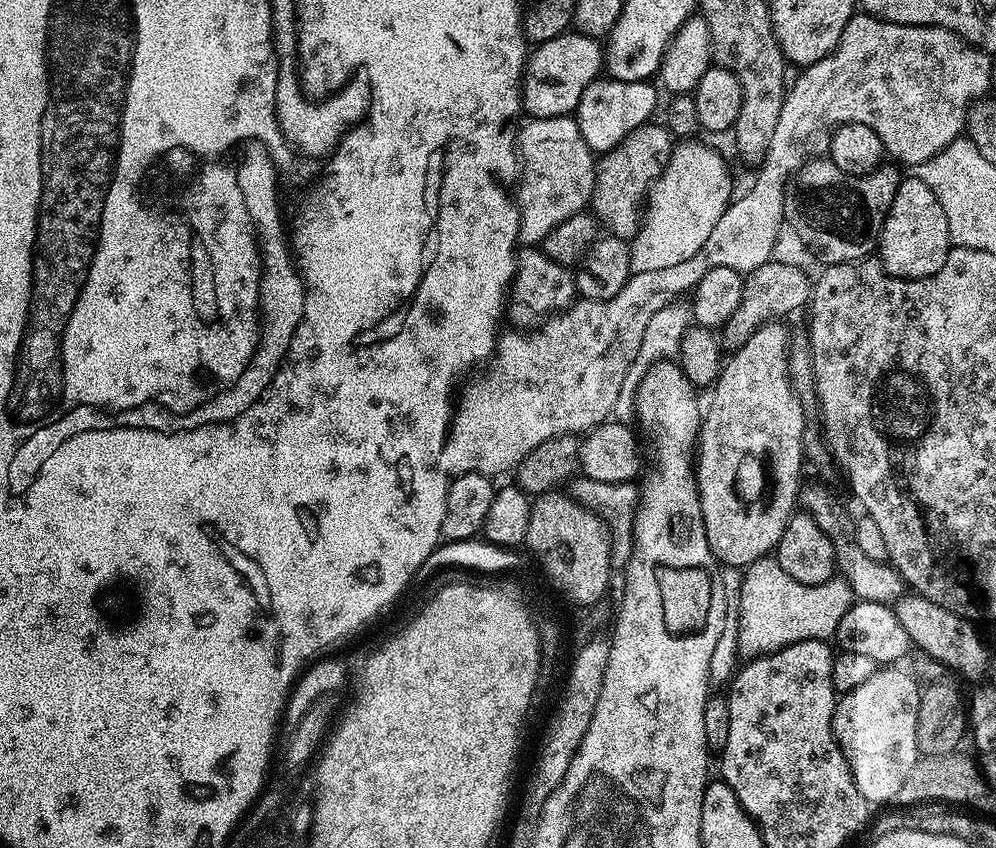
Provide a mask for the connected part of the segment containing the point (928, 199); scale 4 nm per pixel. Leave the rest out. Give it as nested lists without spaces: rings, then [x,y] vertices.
[[[909,175],[901,179],[880,235],[880,263],[891,276],[903,280],[921,280],[936,276],[938,270],[942,270],[951,247],[953,242],[946,222],[946,210],[942,210],[942,202],[938,202],[934,190],[930,190],[930,186],[926,186],[926,182],[917,176]]]

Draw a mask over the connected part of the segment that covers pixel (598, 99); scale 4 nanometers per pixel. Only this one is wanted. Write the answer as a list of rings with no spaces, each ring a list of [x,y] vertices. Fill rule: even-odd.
[[[598,78],[582,94],[582,102],[578,102],[574,119],[586,144],[592,152],[603,154],[614,150],[634,130],[653,119],[656,112],[655,83],[639,80],[638,82],[622,82],[611,78]]]

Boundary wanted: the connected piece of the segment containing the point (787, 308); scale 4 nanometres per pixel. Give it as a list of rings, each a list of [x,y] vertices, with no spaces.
[[[779,258],[758,266],[758,270],[747,273],[744,281],[743,300],[728,323],[722,329],[722,340],[729,349],[737,350],[764,324],[779,321],[780,316],[788,316],[812,299],[813,281],[796,264],[783,264]]]

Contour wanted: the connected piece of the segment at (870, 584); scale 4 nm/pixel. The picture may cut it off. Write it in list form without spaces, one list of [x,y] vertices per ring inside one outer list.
[[[812,484],[809,488],[807,485],[802,492],[802,508],[812,515],[832,539],[832,545],[836,548],[836,566],[839,575],[852,587],[853,597],[857,601],[865,600],[892,606],[905,595],[905,582],[891,563],[866,558],[866,553],[859,548],[856,541],[856,520],[840,505],[840,500],[834,493],[827,492],[820,484]]]

